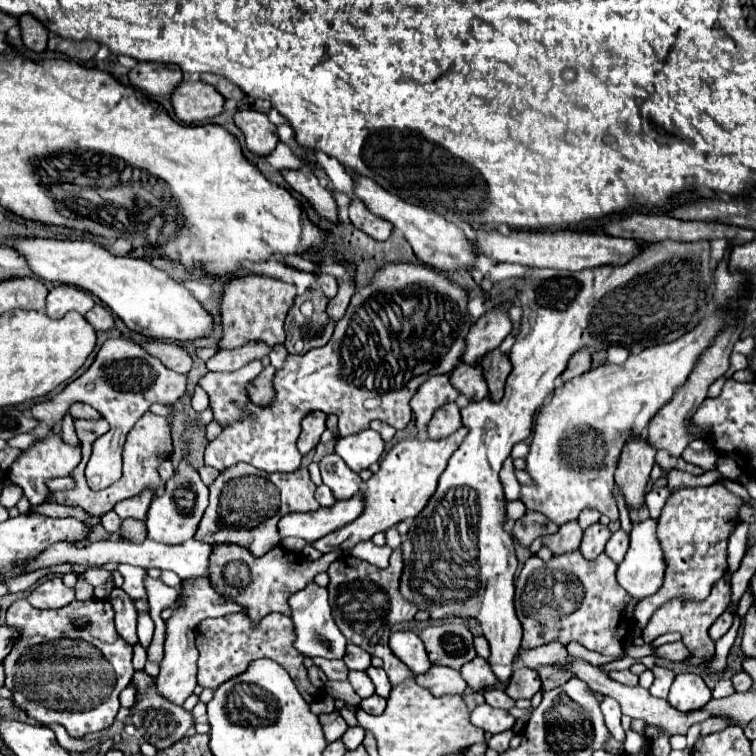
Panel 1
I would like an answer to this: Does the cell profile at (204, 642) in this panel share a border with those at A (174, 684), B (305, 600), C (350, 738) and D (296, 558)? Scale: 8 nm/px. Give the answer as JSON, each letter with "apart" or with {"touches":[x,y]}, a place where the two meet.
{"A":{"touches":[194,637]},"B":{"touches":[295,637]},"C":"apart","D":{"touches":[264,616]}}

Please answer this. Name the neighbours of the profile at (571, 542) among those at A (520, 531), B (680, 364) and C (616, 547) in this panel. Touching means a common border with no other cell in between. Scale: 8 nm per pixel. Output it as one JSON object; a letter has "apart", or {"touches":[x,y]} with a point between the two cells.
{"A":{"touches":[552,533]},"B":{"touches":[568,521]},"C":"apart"}

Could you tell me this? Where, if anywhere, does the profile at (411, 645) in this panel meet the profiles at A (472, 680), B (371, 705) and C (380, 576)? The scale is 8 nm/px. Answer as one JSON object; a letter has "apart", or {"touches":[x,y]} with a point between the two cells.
{"A":"apart","B":"apart","C":{"touches":[397,656]}}

